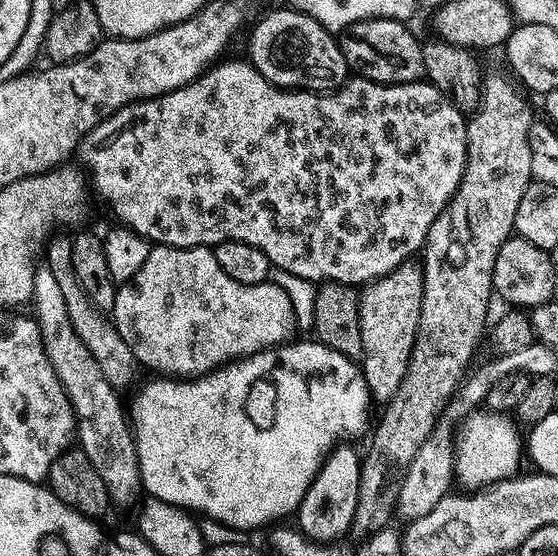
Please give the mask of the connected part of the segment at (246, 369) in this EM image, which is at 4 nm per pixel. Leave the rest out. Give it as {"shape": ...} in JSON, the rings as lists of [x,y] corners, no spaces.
{"shape":[[[312,341],[312,346],[302,346],[297,342],[284,344],[251,355],[246,360],[236,361],[234,364],[220,366],[219,369],[204,374],[201,378],[192,378],[187,381],[179,380],[155,380],[144,388],[137,400],[137,412],[135,420],[133,416],[133,435],[135,439],[136,454],[139,457],[140,476],[143,479],[143,489],[149,492],[152,498],[165,498],[174,506],[181,506],[188,512],[195,512],[198,508],[204,519],[215,519],[222,525],[232,526],[233,529],[257,531],[258,526],[270,527],[280,521],[279,514],[294,515],[299,509],[301,500],[313,484],[317,472],[323,467],[323,461],[327,455],[340,445],[341,440],[355,440],[368,433],[371,418],[371,402],[373,395],[367,386],[367,380],[362,369],[352,359],[347,358],[341,352],[324,346],[322,342]]]}

